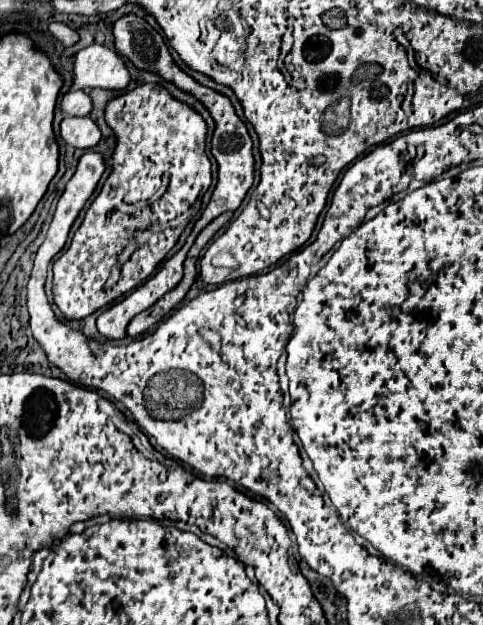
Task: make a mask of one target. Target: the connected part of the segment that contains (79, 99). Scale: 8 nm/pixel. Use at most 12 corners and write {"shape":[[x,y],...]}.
{"shape":[[70,90],[60,104],[64,116],[88,116],[90,96]]}

